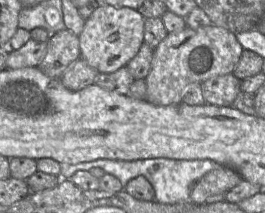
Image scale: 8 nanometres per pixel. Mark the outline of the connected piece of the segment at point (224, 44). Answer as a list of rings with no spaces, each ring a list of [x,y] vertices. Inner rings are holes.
[[[214,24],[169,33],[154,49],[151,70],[145,78],[145,100],[158,106],[180,104],[190,84],[232,73],[242,52],[236,34]]]

